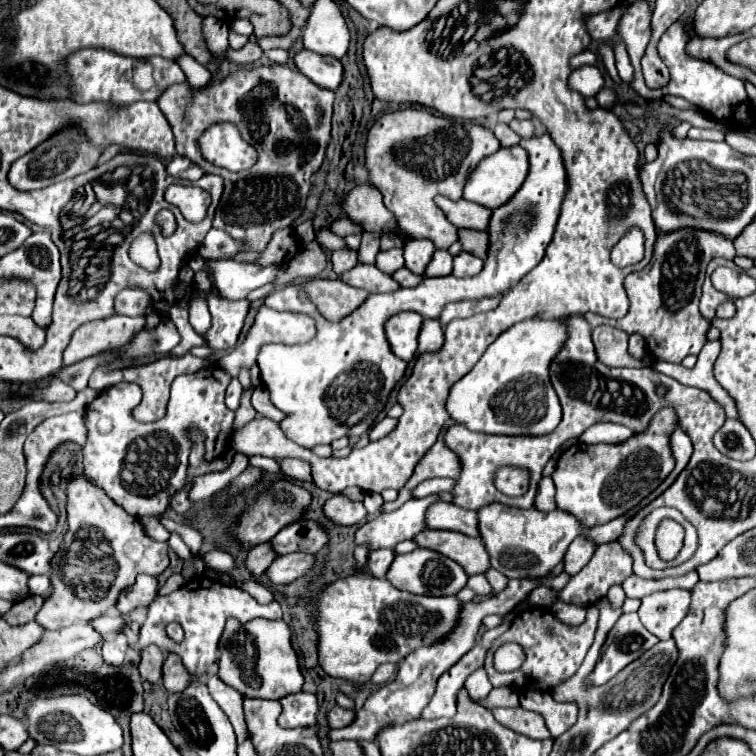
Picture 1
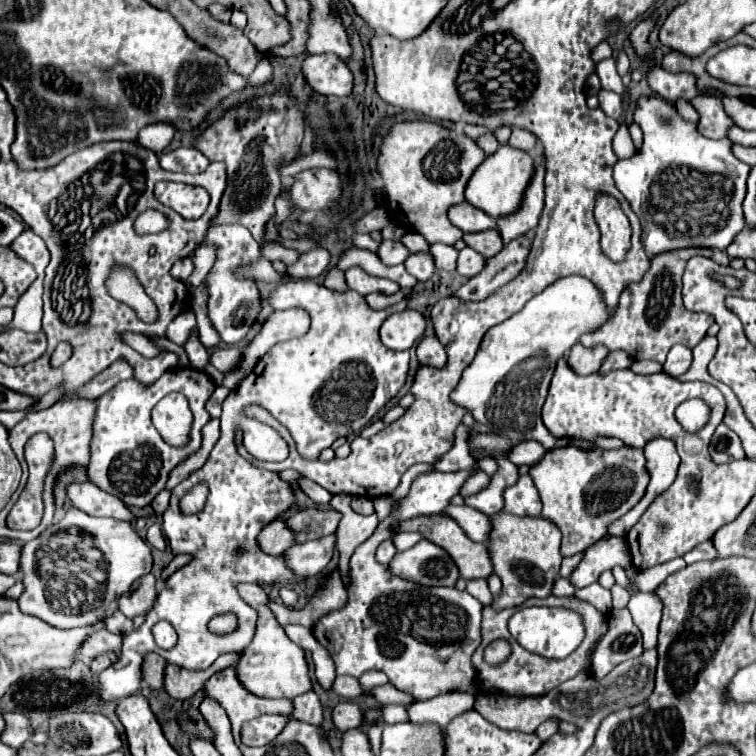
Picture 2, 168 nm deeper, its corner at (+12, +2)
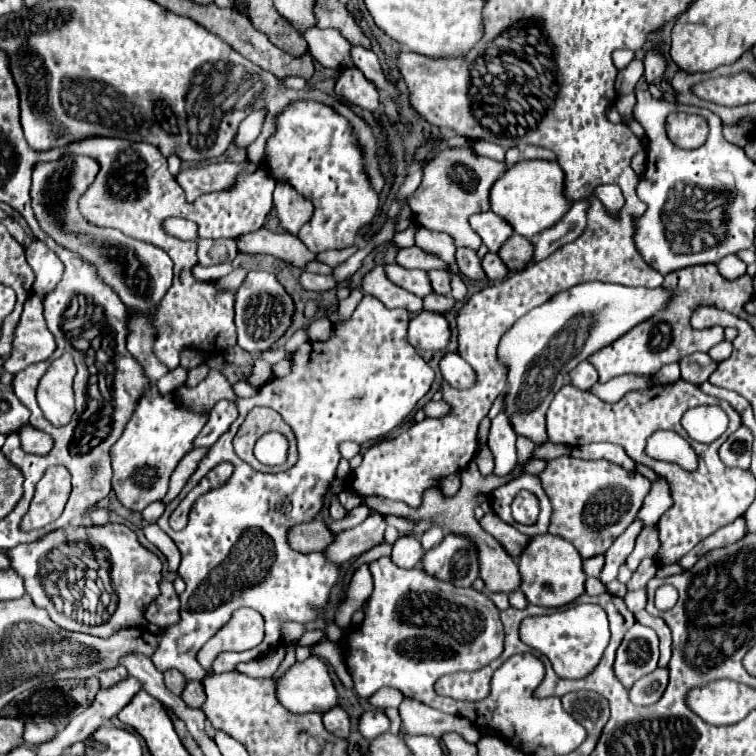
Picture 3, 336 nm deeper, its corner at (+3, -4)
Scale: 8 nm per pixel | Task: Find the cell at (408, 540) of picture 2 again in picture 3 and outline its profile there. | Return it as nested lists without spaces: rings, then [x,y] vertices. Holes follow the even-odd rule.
[[[431,528],[429,532],[425,532],[421,538],[419,538],[419,542],[421,542],[421,546],[423,546],[423,550],[429,550],[429,548],[433,548],[433,546],[437,546],[441,540],[443,540],[443,530],[441,528]]]

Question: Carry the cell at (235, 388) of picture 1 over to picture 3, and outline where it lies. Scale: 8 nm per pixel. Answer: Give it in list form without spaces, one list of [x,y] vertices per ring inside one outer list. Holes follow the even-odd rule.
[[[221,400],[217,402],[211,412],[209,412],[209,422],[205,428],[199,432],[195,446],[213,446],[221,434],[227,432],[231,422],[237,418],[237,408],[235,402],[231,400]]]

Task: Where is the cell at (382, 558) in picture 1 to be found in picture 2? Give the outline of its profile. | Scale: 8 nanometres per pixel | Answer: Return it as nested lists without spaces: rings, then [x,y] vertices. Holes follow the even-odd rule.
[[[388,538],[386,542],[382,542],[382,546],[378,546],[378,550],[376,550],[376,560],[382,562],[382,564],[388,564],[388,562],[394,558],[396,552],[398,552],[398,550],[396,550],[392,538]]]

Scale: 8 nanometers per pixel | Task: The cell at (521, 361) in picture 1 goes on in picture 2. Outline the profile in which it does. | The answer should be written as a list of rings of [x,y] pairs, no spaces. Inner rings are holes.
[[[566,276],[560,278],[556,284],[550,284],[544,292],[536,294],[520,312],[504,320],[502,324],[496,324],[482,340],[478,354],[474,362],[464,370],[458,388],[452,394],[452,400],[460,406],[464,406],[468,412],[472,412],[474,420],[492,428],[496,434],[520,442],[520,440],[536,440],[546,450],[552,450],[556,446],[566,446],[566,438],[554,438],[546,426],[542,424],[542,406],[548,394],[548,386],[552,380],[552,374],[556,370],[556,362],[568,354],[568,350],[578,342],[582,334],[596,332],[604,322],[610,318],[610,310],[602,298],[602,292],[586,278],[582,276]]]

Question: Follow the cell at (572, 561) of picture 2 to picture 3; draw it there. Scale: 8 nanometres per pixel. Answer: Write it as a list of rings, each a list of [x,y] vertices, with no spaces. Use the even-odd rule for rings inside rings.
[[[593,556],[593,558],[587,558],[587,560],[583,560],[583,572],[587,574],[587,576],[599,576],[599,572],[601,572],[601,568],[603,568],[603,556]]]

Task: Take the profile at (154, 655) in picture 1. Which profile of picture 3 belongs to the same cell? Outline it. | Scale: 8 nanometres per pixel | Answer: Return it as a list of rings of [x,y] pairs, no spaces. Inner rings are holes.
[[[167,670],[167,672],[163,672],[163,676],[165,676],[165,686],[173,692],[173,694],[181,694],[183,692],[183,686],[185,686],[185,678],[181,676],[181,672],[177,672],[177,670]]]

